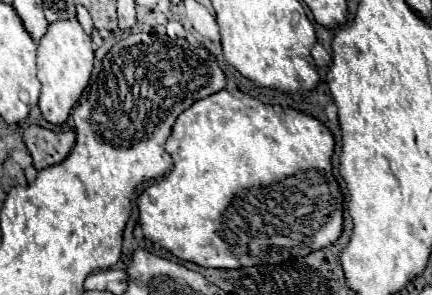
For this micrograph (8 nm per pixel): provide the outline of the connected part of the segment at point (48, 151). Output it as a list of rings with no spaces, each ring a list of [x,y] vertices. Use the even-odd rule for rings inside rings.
[[[31,124],[23,132],[23,142],[33,158],[33,166],[37,170],[43,170],[65,160],[65,156],[75,144],[75,132],[73,130],[55,132],[55,130],[47,130],[43,126]]]

